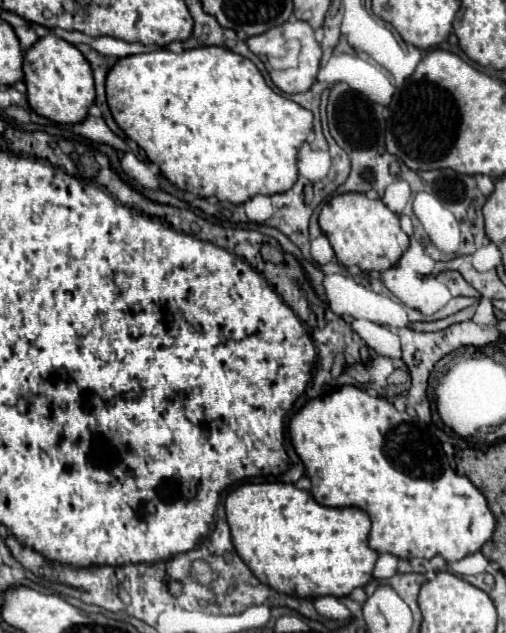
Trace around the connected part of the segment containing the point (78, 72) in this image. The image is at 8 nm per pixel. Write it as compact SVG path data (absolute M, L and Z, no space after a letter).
M48 34L32 46L32 50L24 56L24 82L28 86L28 102L32 110L52 122L58 124L78 124L88 116L88 108L96 100L94 90L94 76L88 60L82 56L82 52L54 36Z

